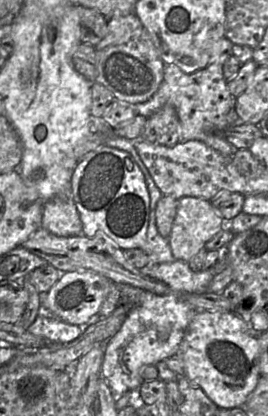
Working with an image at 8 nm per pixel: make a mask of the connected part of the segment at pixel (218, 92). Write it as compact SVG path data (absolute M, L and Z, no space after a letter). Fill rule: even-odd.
M226 36L220 40L216 60L206 68L194 73L186 73L175 64L166 64L164 79L158 91L146 102L133 105L136 115L151 116L166 104L175 106L181 125L181 142L202 141L224 156L232 156L235 147L227 142L223 132L230 127L228 114L235 109L236 97L228 88L228 80L223 73L225 61L233 55L234 43Z

